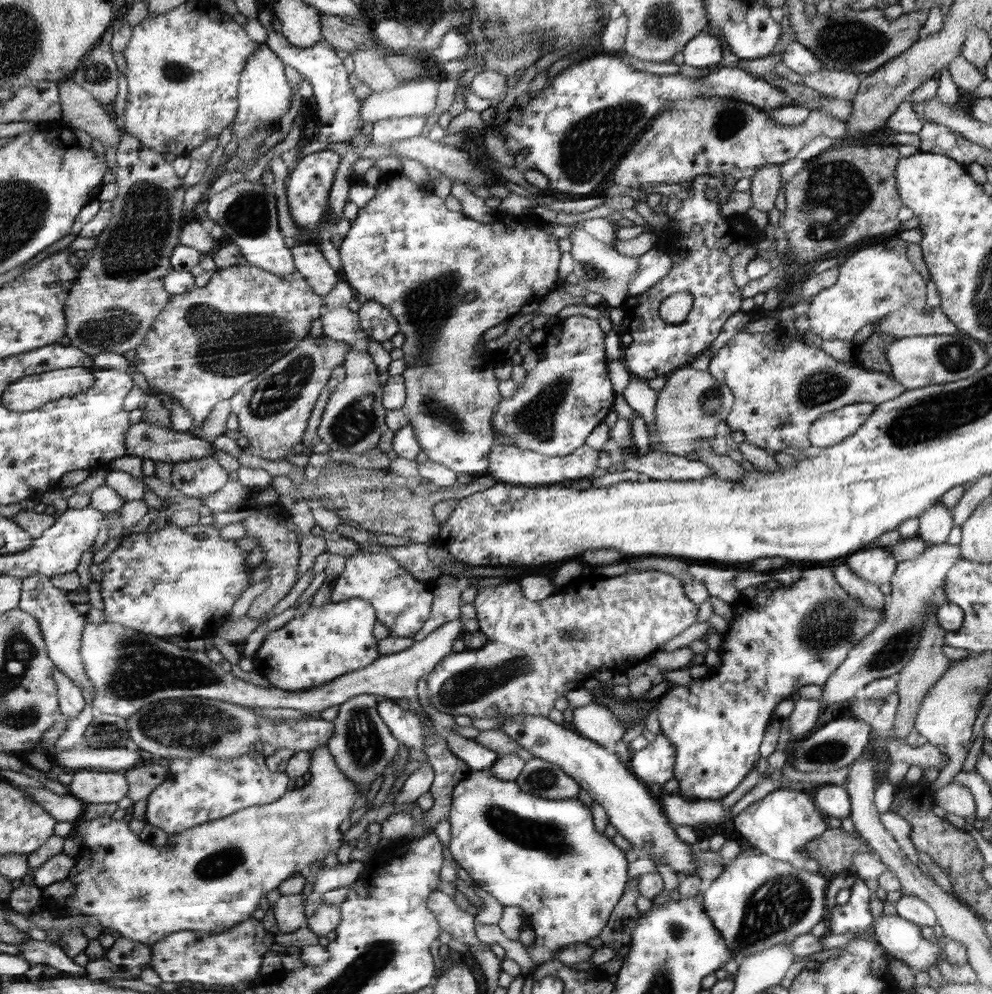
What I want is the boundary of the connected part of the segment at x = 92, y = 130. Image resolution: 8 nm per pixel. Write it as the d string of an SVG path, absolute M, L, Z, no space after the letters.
M71 78L58 83L59 99L62 107L62 120L71 128L84 130L92 140L98 140L102 146L118 147L121 132L106 108L76 84Z

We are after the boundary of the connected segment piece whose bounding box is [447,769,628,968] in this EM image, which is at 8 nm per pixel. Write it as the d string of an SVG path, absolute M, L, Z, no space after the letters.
M489 769L474 771L454 788L447 819L452 834L449 849L459 866L498 902L519 906L534 928L536 940L527 950L536 968L553 961L563 948L598 937L626 890L628 862L624 852L594 828L588 806L574 798L538 798L518 789L516 781L500 779Z

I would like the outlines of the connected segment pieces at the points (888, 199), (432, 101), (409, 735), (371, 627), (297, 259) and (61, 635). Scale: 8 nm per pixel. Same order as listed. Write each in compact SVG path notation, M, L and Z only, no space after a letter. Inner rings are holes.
M896 145L869 146L834 146L827 151L820 152L818 156L811 158L802 172L794 175L784 185L786 194L786 210L780 216L779 226L784 229L785 239L788 242L788 260L790 262L815 262L820 260L828 252L840 252L842 248L854 246L864 240L872 240L880 234L890 234L900 228L898 210L902 208L902 199L897 191L897 164L900 154Z
M440 75L426 77L420 82L403 82L396 88L374 92L363 99L363 122L384 121L390 118L416 117L425 119L438 101Z
M390 699L378 703L377 709L379 716L398 743L404 744L408 749L425 750L426 730L422 726L422 718L416 712L404 710L397 702Z
M350 598L342 602L330 602L319 608L311 606L304 615L295 616L286 625L266 634L253 657L254 671L262 674L272 687L284 691L316 690L346 674L374 664L381 657L377 647L377 621L376 610L366 599Z
M297 244L292 249L292 254L297 272L306 279L316 294L326 296L337 284L338 272L329 265L329 260L326 260L316 244Z
M33 574L22 579L21 597L18 608L33 615L40 622L41 633L44 635L46 651L53 660L53 666L60 669L70 681L84 691L94 694L94 686L86 676L82 664L81 645L85 632L86 616L76 610L75 604L68 598L67 591L54 586L51 578L43 574Z

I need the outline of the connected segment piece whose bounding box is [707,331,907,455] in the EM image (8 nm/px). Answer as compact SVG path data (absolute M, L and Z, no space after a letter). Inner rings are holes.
M773 331L764 332L764 342L762 333L737 333L710 359L707 369L714 379L725 383L737 395L727 425L732 431L740 430L746 442L770 455L793 446L808 451L811 445L809 430L824 413L854 403L874 403L876 406L900 397L907 389L889 374L862 368L854 361L840 362L821 347L810 348L802 341L782 346L788 340L784 334L780 344L770 350L770 333ZM790 354L800 358L798 364L788 364Z

